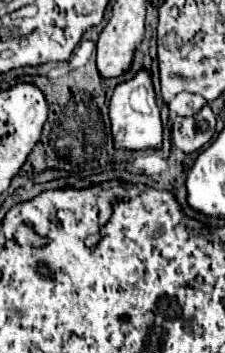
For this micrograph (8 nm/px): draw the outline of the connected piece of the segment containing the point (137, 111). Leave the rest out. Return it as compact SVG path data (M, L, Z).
M144 69L138 71L134 79L120 83L114 89L114 95L110 101L110 123L112 123L112 137L114 137L116 149L142 151L142 149L160 149L162 147L162 121L160 121L156 93L154 93L148 71L144 71Z

